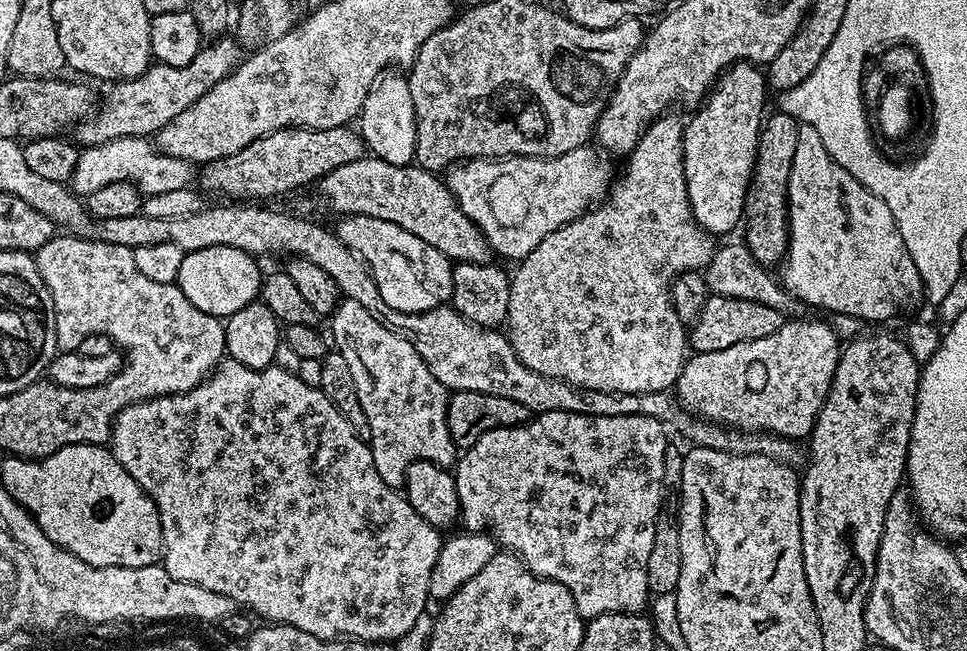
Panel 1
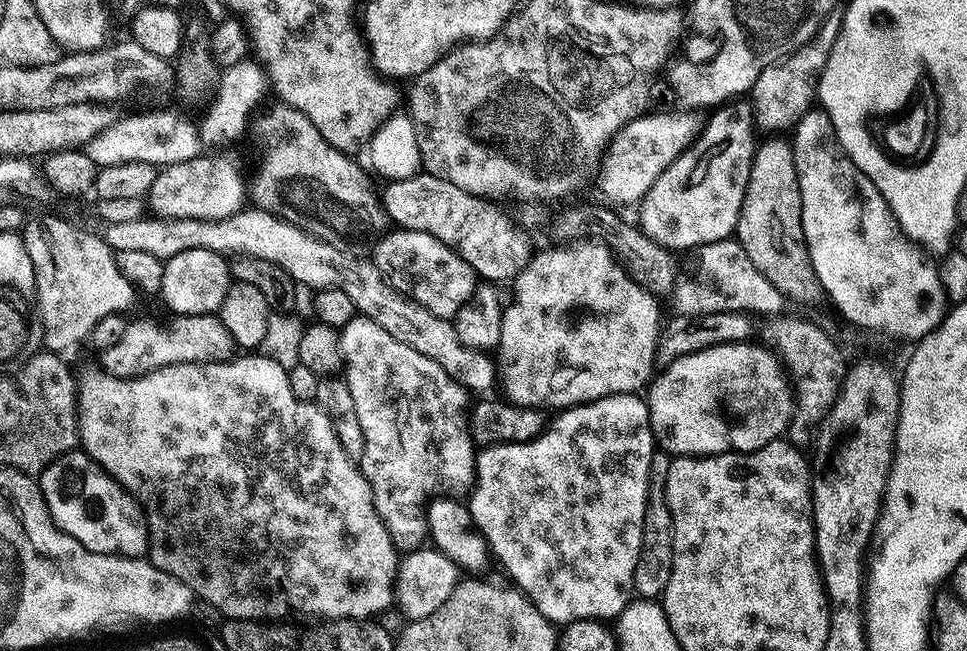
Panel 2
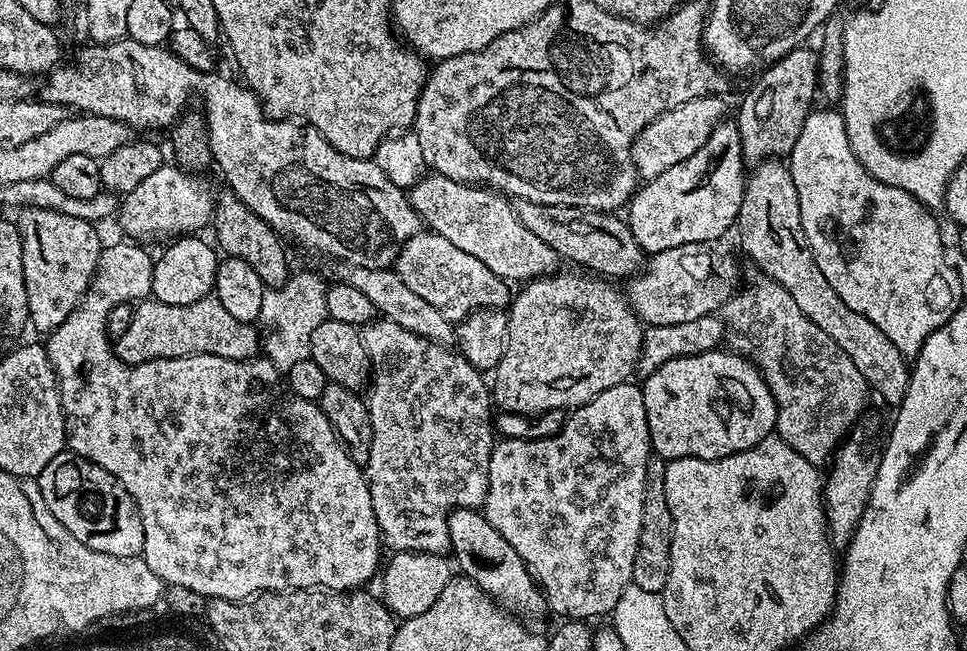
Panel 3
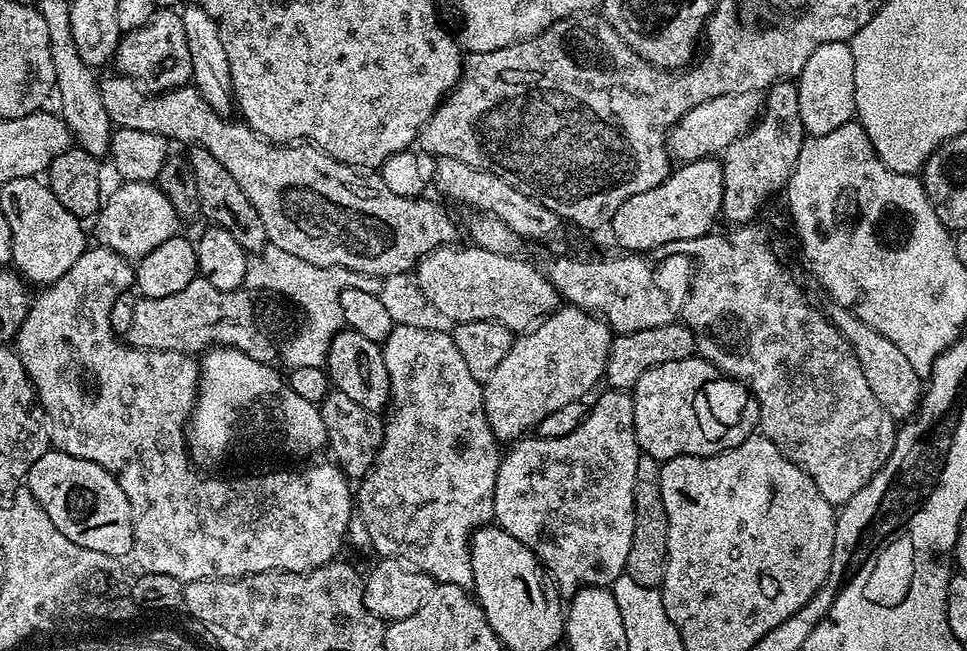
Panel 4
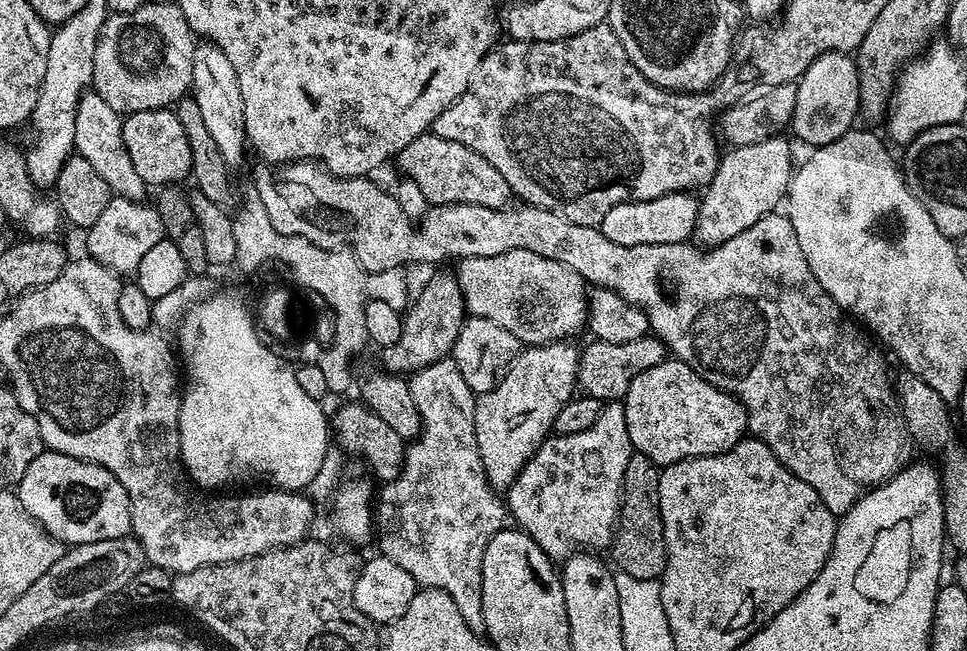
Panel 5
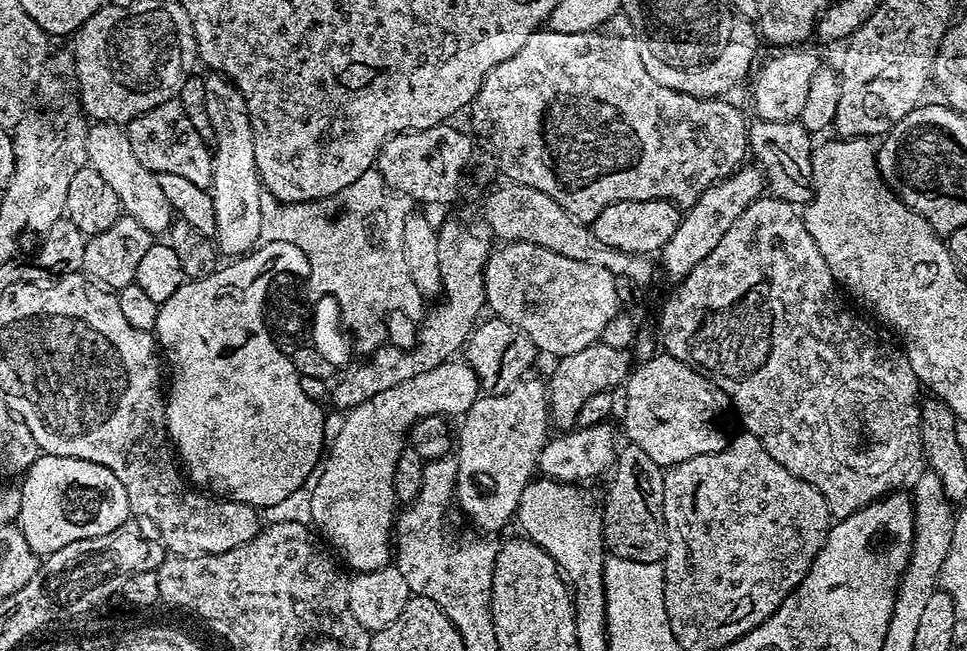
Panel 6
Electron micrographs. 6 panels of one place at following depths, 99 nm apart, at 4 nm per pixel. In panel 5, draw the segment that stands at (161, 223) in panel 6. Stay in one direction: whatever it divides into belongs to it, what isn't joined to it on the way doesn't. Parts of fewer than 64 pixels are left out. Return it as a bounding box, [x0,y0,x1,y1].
[74,91,150,201]

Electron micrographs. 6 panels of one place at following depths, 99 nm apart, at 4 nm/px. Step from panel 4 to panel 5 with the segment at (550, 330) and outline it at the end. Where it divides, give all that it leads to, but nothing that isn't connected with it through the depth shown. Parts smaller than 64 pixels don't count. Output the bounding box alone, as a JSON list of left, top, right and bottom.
[474,342,581,490]

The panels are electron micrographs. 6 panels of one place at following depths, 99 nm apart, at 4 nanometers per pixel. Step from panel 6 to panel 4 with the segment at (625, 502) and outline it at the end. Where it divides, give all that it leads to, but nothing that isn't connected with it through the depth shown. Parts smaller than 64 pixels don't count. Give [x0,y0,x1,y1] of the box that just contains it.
[626,454,668,588]

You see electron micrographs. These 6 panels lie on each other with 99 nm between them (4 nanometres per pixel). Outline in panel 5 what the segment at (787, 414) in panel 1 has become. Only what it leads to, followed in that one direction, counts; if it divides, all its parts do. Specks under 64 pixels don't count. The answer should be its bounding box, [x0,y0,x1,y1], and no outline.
[622,358,748,466]

